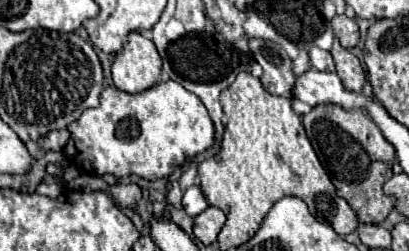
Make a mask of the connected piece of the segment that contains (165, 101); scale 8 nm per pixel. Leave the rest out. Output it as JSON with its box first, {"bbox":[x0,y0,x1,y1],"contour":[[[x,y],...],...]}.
{"bbox":[63,81,215,181],"contour":[[[163,81],[147,91],[141,93],[125,93],[117,87],[105,87],[99,97],[99,107],[83,111],[83,115],[71,123],[69,141],[63,147],[63,155],[69,165],[75,165],[85,175],[105,175],[113,173],[117,177],[141,177],[147,181],[157,181],[163,177],[169,177],[177,167],[181,167],[185,161],[191,161],[197,153],[203,153],[213,147],[215,141],[215,127],[213,121],[203,107],[201,99],[187,91],[183,85],[175,81]]]}

